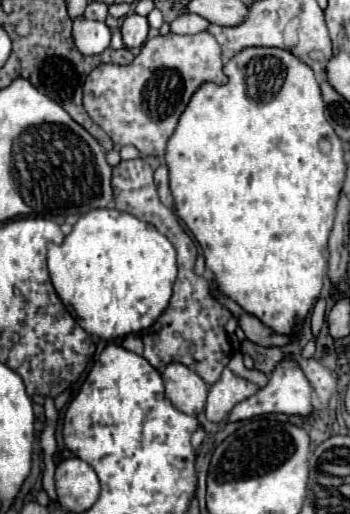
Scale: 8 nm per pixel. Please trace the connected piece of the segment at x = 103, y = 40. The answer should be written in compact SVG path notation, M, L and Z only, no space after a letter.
M84 16L74 20L72 38L84 56L102 54L110 46L110 34L112 34L112 30L106 22L88 20Z

